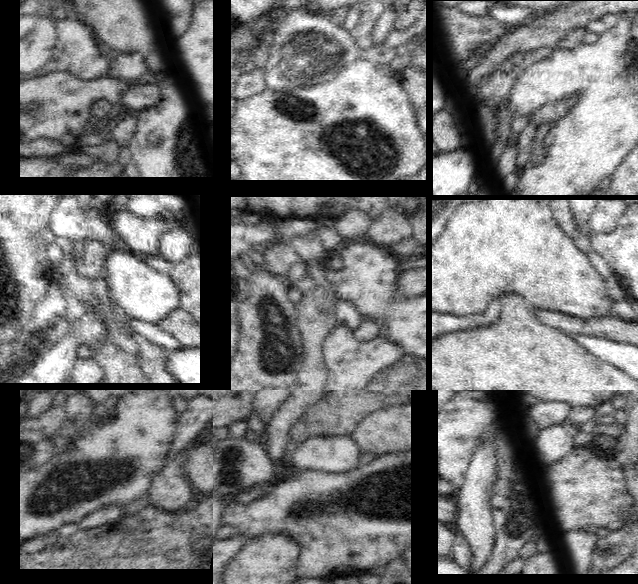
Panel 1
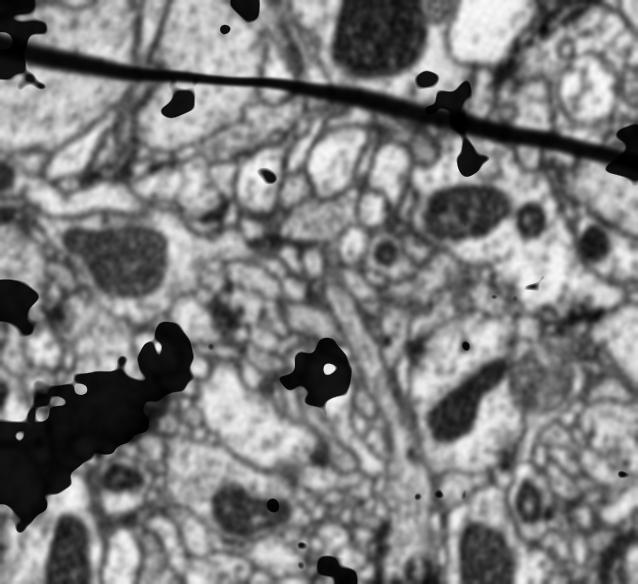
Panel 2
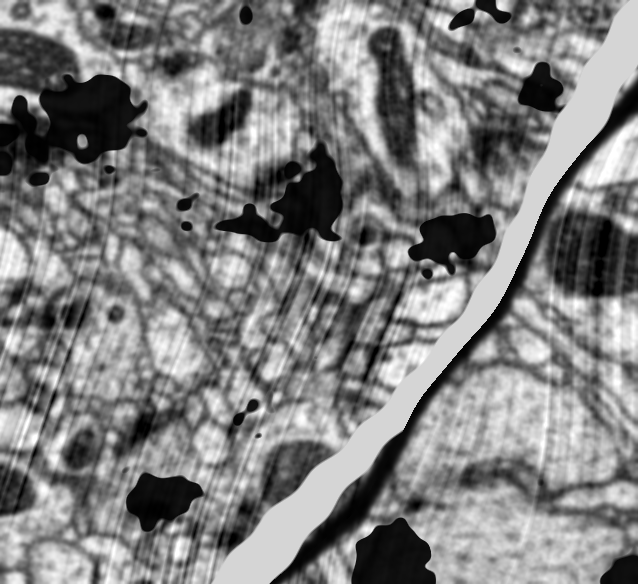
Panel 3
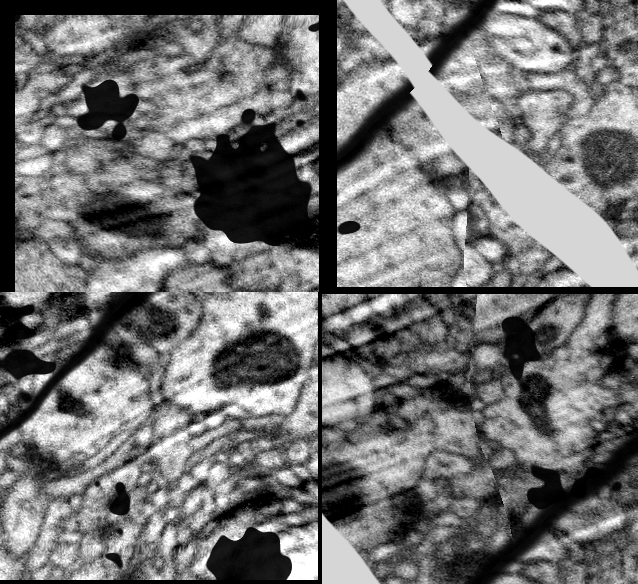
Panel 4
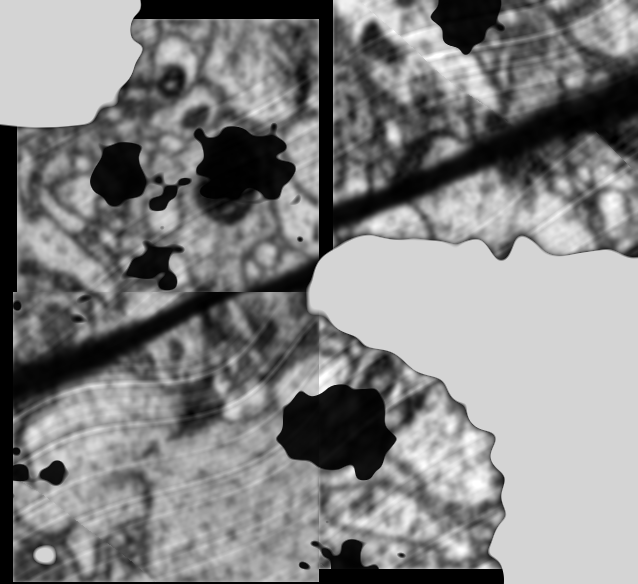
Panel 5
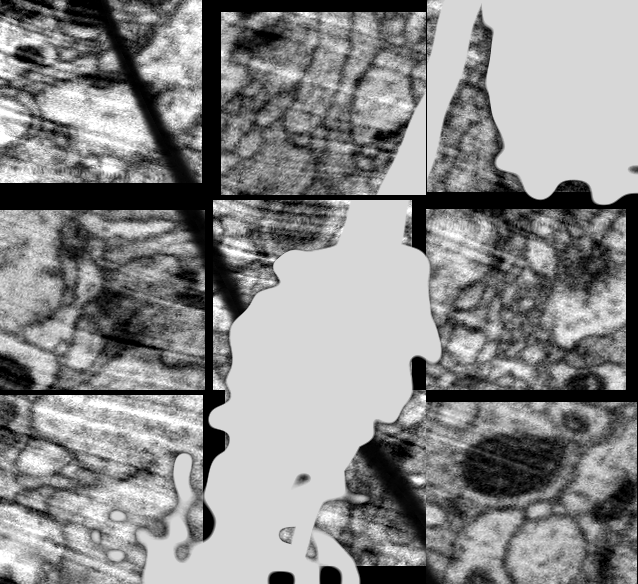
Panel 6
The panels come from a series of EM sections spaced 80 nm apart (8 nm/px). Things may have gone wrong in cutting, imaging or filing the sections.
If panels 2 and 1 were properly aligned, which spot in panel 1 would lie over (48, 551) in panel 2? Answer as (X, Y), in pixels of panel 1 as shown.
(323, 526)

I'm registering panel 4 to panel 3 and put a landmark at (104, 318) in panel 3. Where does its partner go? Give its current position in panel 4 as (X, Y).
(203, 74)

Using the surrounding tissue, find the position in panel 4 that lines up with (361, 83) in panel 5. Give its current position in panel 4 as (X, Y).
(498, 373)

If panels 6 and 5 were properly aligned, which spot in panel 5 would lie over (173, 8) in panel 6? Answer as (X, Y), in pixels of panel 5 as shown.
(339, 29)

